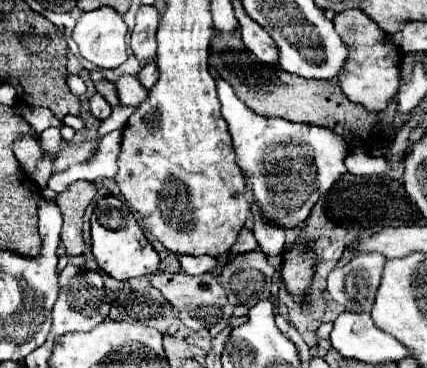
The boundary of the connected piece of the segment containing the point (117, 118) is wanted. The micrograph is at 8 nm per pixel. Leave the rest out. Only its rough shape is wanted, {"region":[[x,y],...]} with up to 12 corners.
{"region":[[113,108],[103,120],[99,138],[111,130],[125,128],[135,108]]}

